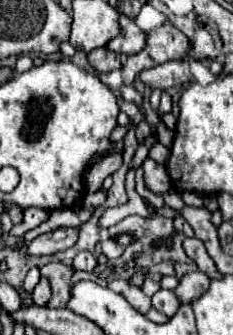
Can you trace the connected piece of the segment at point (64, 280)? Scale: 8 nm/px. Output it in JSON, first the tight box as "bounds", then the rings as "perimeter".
{"bounds":[40,263,73,307],"perimeter":[[[49,263],[40,268],[41,276],[51,281],[51,299],[49,307],[65,307],[67,305],[67,293],[71,287],[71,273],[73,269],[63,263]]]}

